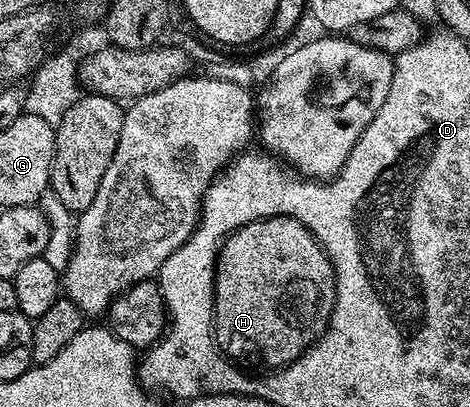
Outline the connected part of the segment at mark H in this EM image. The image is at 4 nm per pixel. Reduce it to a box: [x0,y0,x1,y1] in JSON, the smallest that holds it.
[214,218,336,368]

